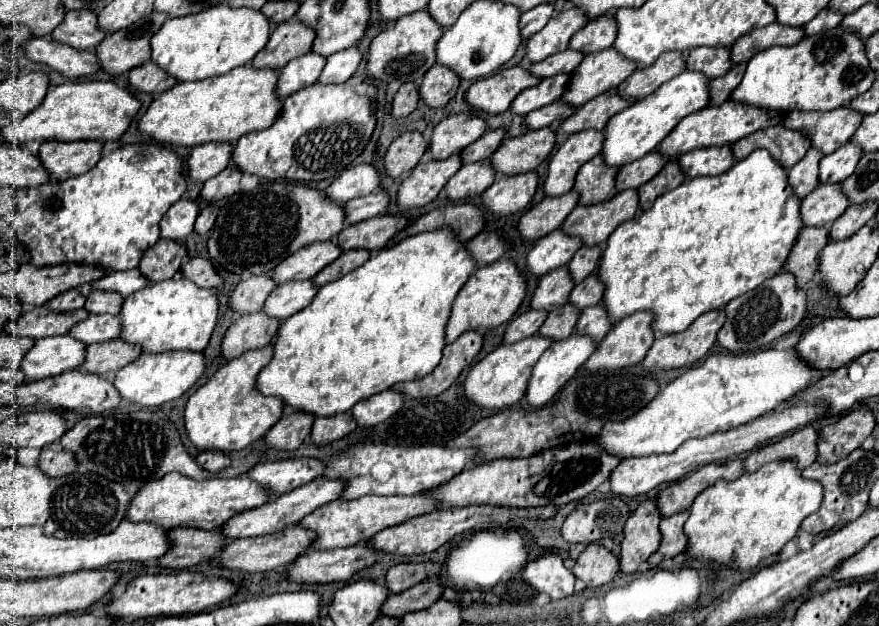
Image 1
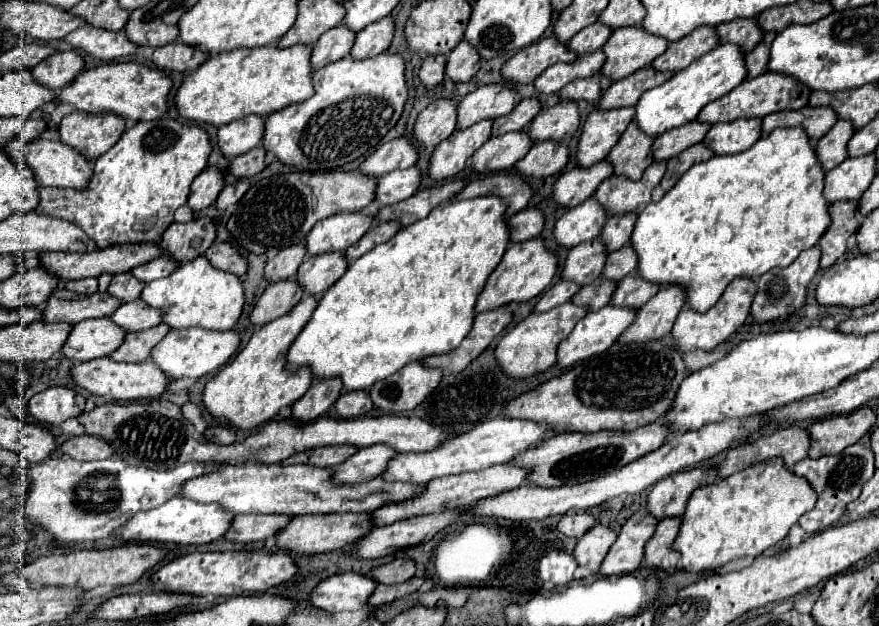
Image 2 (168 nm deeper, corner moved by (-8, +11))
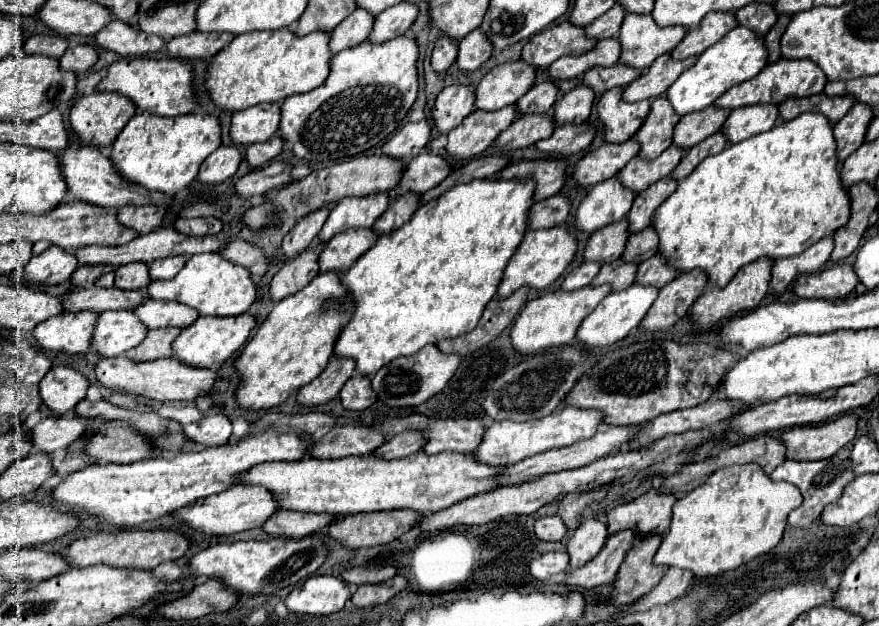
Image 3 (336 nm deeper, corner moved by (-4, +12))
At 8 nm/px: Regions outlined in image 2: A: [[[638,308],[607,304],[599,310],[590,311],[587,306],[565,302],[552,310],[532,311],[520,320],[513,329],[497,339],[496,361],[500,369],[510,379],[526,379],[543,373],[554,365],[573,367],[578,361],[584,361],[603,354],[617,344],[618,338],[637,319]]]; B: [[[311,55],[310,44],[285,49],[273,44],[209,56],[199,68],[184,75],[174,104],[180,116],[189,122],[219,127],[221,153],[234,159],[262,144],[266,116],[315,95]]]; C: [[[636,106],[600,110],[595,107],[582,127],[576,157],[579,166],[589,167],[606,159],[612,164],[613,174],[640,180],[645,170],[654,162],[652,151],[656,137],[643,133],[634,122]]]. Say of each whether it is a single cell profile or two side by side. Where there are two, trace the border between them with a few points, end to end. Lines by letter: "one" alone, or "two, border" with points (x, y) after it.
A: two, border (589, 310), (558, 345), (556, 350), (557, 363)
B: two, border (265, 117), (250, 115), (239, 120), (229, 121), (219, 127)
C: two, border (633, 120), (619, 136), (619, 139), (608, 152), (606, 158)

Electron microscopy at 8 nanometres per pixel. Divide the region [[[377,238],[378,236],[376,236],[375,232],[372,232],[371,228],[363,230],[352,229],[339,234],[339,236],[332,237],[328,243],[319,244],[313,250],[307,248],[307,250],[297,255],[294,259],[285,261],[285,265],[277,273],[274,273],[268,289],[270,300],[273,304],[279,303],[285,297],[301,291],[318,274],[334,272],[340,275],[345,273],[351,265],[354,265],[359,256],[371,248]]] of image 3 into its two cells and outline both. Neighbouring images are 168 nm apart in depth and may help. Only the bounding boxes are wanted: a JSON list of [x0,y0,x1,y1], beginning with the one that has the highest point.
[[316,229,378,274],[268,244,324,304]]

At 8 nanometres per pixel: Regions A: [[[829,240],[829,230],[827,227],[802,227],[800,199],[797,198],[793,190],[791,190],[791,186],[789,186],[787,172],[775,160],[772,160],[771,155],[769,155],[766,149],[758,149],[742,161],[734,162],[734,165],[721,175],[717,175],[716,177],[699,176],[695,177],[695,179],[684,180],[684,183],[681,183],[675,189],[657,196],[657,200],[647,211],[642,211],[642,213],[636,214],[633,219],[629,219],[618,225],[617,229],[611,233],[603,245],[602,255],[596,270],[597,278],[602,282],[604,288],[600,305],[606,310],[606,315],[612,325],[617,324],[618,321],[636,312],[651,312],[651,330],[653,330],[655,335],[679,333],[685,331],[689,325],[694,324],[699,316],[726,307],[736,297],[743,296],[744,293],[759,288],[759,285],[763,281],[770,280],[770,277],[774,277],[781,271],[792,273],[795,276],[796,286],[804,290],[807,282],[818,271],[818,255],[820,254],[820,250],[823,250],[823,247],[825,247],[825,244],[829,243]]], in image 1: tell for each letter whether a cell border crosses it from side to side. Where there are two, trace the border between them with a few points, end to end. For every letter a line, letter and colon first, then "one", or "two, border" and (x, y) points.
A: two, border (802, 227), (798, 231), (782, 264), (782, 270)

